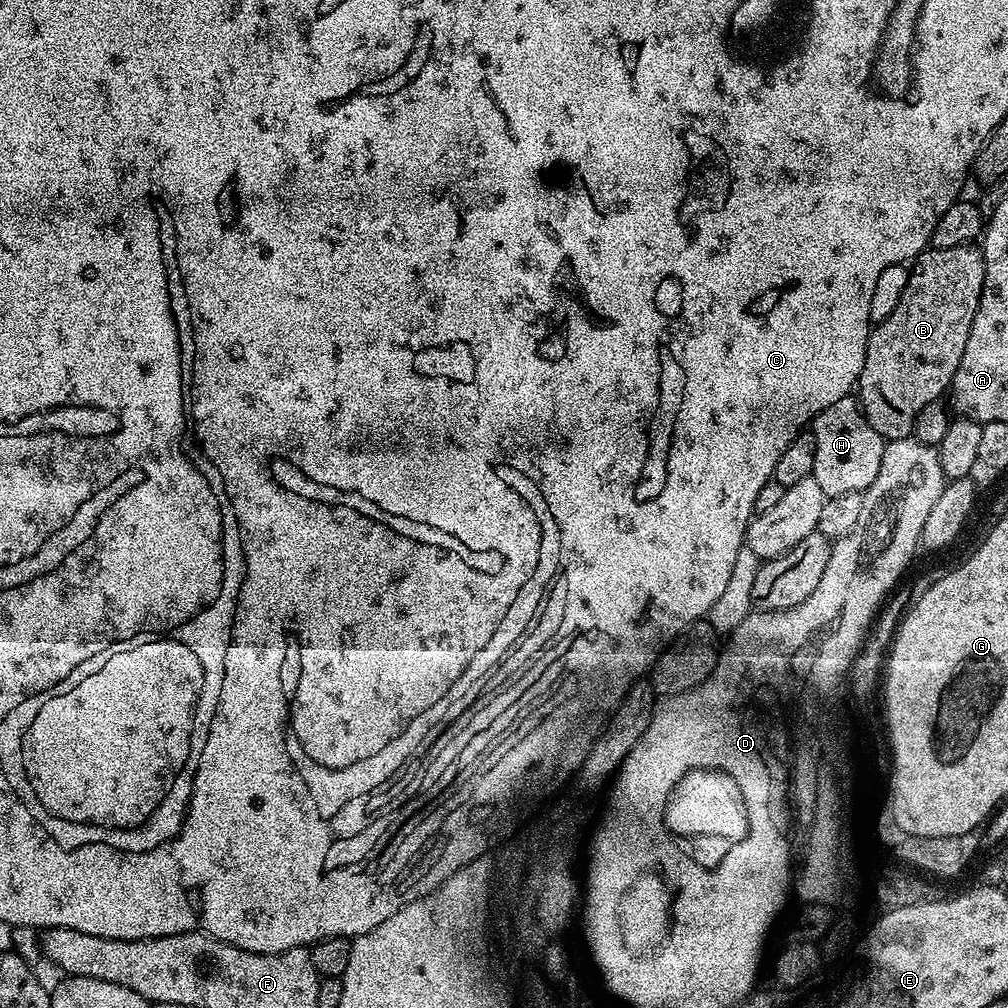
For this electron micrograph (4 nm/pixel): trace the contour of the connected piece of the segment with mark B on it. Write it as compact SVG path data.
M972 244L949 248L929 247L916 257L911 268L912 273L892 313L868 333L866 362L858 381L858 399L864 417L885 441L909 439L915 433L916 419L924 407L937 403L940 395L949 391L954 374L962 362L966 338L970 338L970 326L974 326L974 314L978 314L984 289L984 254Z

